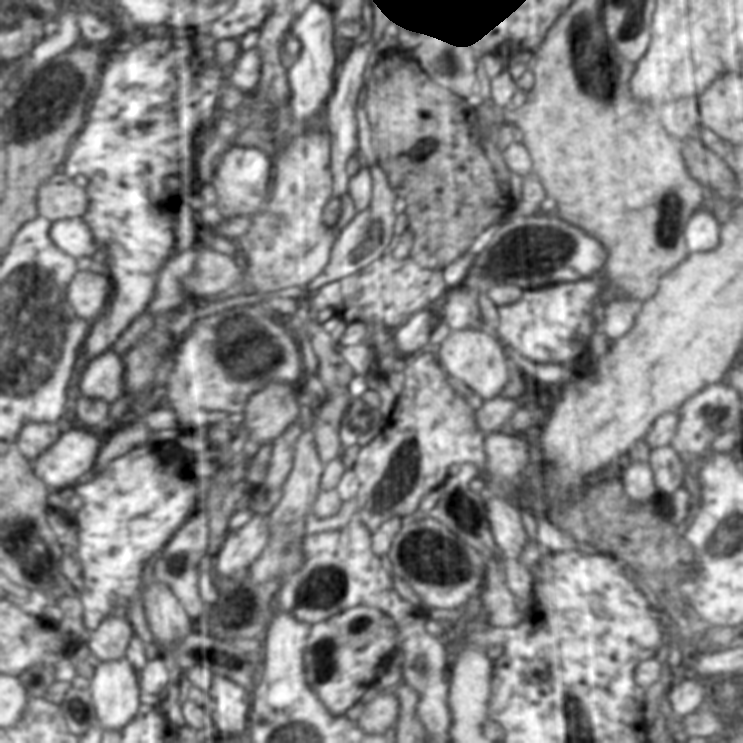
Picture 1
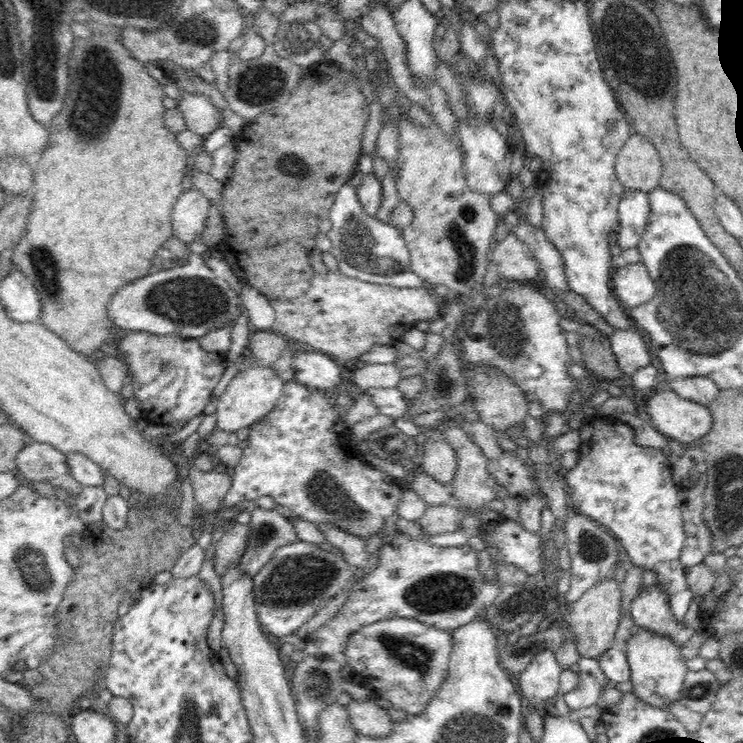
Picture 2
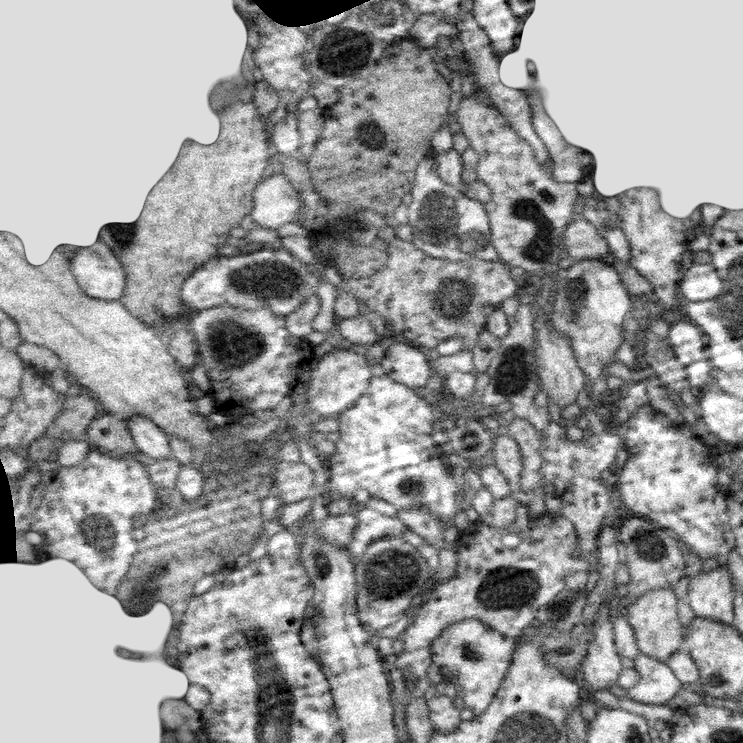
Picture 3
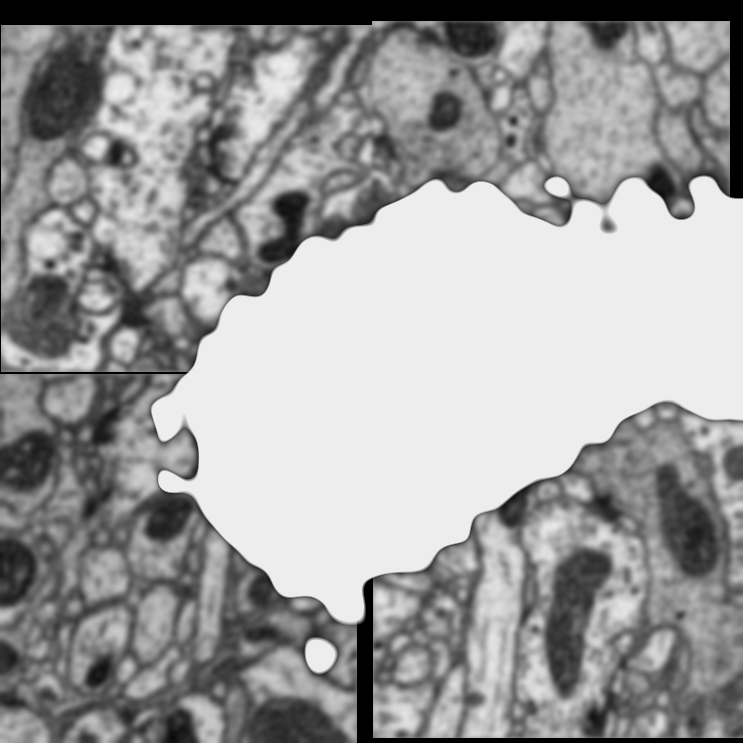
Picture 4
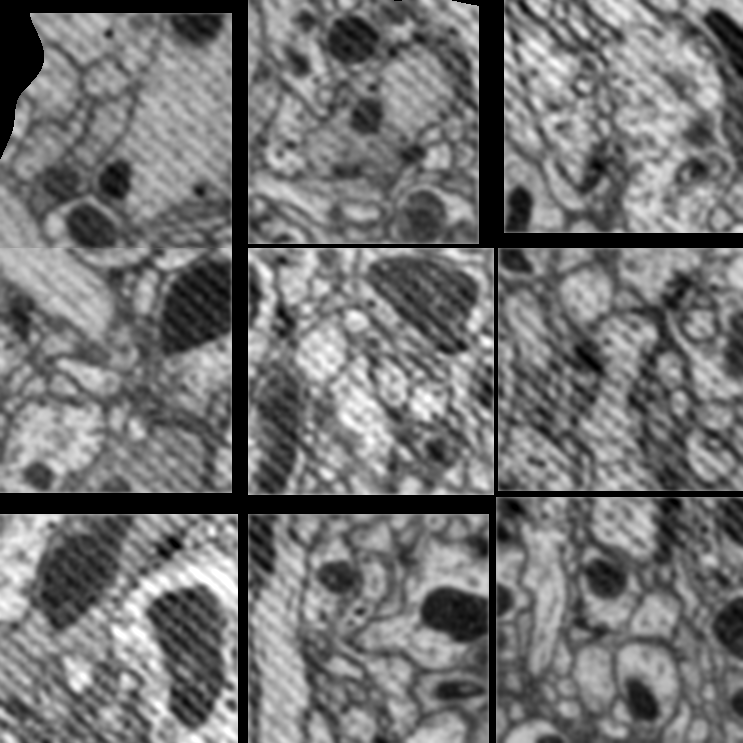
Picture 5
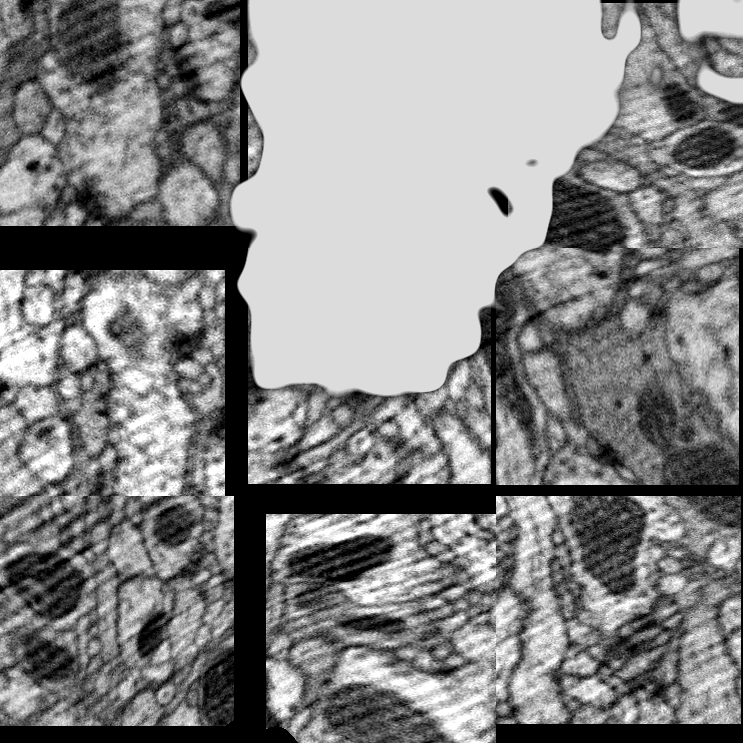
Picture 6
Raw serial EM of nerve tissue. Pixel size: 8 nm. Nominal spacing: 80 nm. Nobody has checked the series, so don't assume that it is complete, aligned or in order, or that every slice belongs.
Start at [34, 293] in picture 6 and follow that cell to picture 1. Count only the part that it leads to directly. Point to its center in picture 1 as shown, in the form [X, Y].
[88, 291]

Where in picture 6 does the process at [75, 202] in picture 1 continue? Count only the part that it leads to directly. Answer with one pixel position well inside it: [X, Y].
[32, 109]

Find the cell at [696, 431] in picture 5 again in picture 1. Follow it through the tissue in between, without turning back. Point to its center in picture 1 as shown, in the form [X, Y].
[72, 457]

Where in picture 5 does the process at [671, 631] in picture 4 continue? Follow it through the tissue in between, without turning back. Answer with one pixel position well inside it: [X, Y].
[80, 674]

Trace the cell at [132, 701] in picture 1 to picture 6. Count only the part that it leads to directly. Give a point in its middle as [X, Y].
[145, 608]

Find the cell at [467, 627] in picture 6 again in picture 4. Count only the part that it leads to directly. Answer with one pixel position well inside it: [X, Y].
[413, 664]

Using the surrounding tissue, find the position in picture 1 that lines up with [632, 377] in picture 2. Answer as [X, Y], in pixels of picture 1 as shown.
[102, 403]

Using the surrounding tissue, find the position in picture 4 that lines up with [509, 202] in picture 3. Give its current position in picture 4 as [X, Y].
[298, 201]

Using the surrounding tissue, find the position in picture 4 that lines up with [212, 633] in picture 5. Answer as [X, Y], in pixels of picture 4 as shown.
[555, 584]

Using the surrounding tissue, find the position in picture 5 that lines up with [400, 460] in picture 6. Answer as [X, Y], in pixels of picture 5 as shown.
[399, 542]

